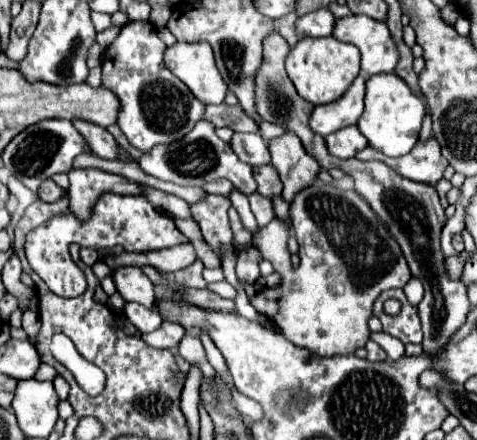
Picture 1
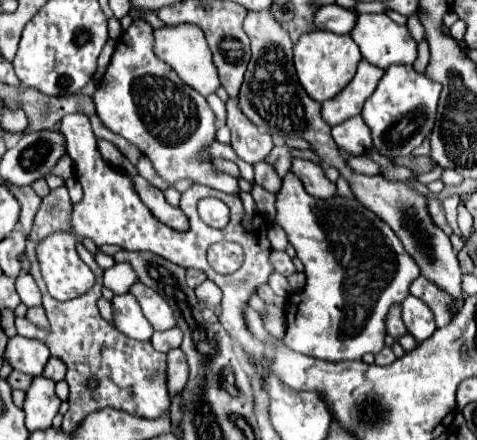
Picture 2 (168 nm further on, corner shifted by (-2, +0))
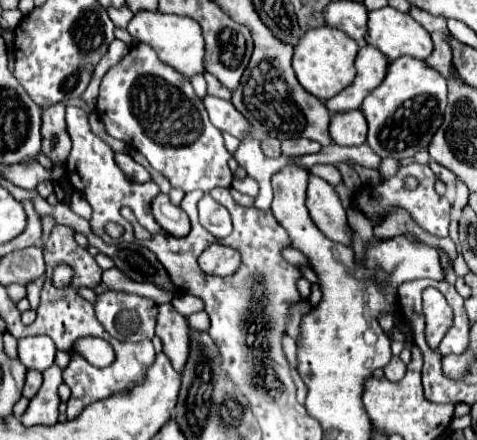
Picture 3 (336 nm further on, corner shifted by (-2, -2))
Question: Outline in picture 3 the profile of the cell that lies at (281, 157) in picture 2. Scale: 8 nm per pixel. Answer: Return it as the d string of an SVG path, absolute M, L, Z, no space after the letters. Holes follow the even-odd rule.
M297 138L297 140L285 140L281 144L281 150L285 156L301 156L301 154L313 154L319 152L321 146L313 140L305 140L305 138Z

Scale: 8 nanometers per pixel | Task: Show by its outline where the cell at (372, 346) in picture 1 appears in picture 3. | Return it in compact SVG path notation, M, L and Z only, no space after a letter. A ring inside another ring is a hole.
M393 356L391 358L391 362L385 366L385 378L389 378L389 380L401 380L403 378L403 374L405 374L405 364L401 362L401 358L399 356Z

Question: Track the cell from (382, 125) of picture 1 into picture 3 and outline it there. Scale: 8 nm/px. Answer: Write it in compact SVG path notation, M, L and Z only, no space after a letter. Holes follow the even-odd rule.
M397 58L397 62L389 64L387 76L377 86L361 106L365 120L369 124L367 144L381 158L411 158L421 148L425 148L437 128L441 126L441 118L447 106L447 84L445 78L429 68L423 60L417 58Z

